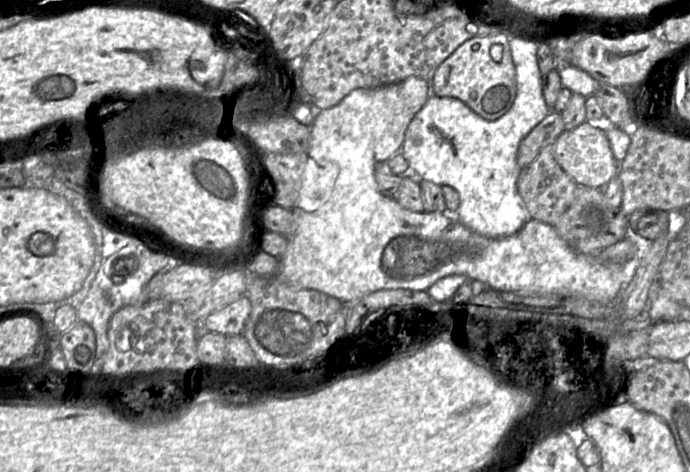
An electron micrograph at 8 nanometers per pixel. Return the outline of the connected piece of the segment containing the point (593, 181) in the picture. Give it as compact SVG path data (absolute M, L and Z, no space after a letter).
M587 120L574 129L562 132L553 145L557 163L577 185L600 188L619 173L621 162L614 158L606 132L591 126Z

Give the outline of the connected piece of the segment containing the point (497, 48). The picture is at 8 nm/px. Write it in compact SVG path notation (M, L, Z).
M502 33L465 41L437 68L431 81L431 94L457 98L486 120L496 120L504 115L517 92L509 39L509 35Z

